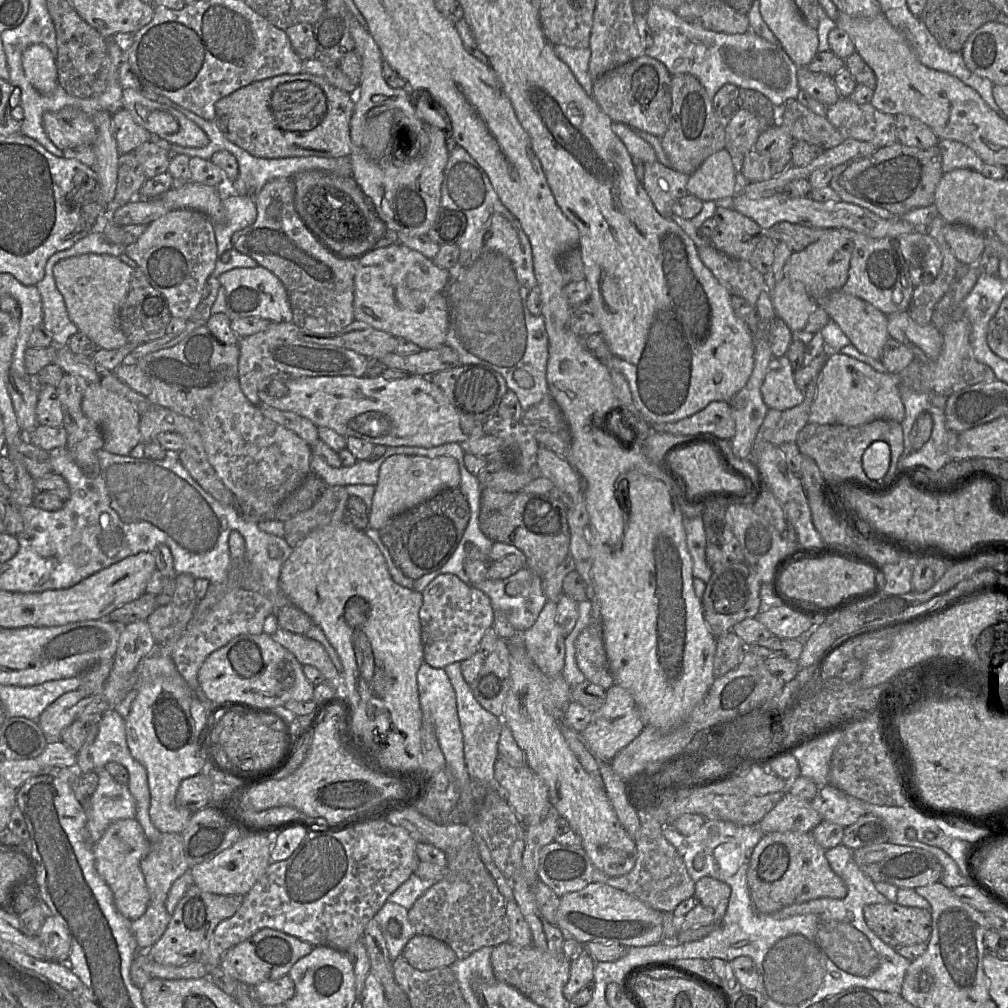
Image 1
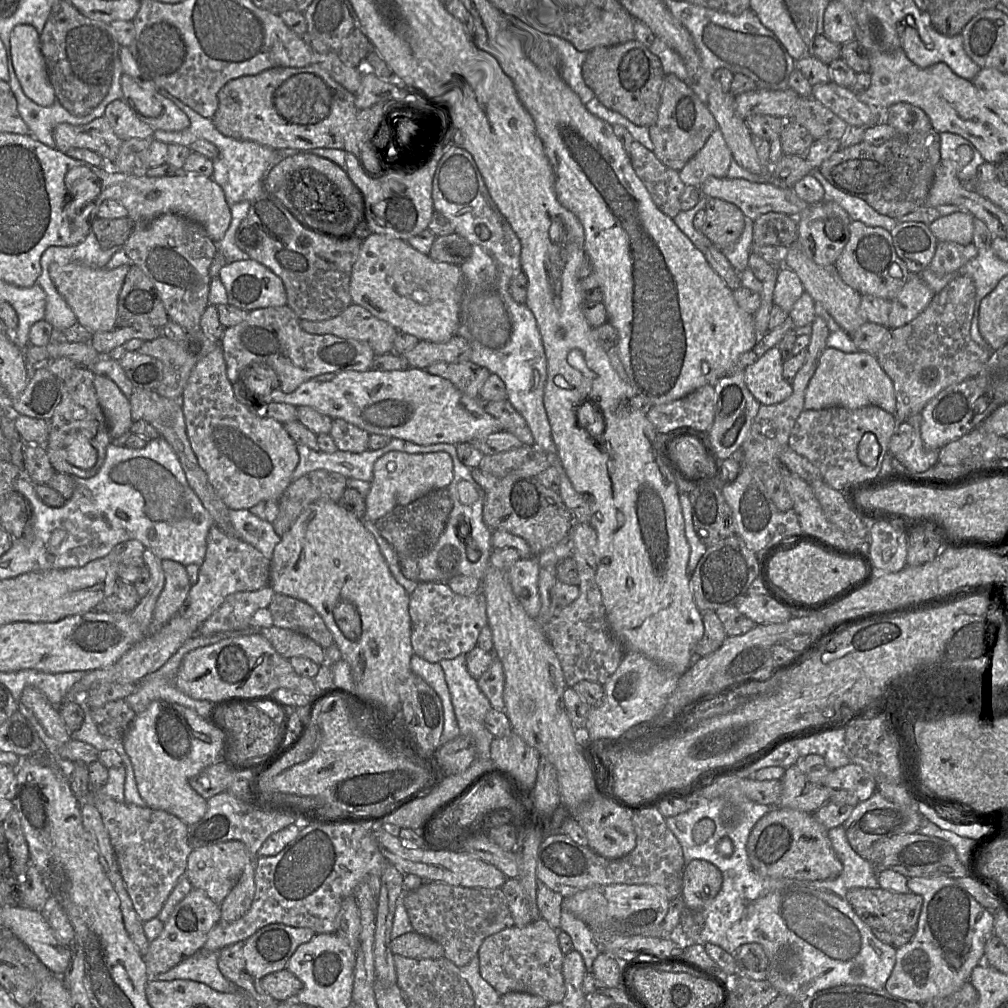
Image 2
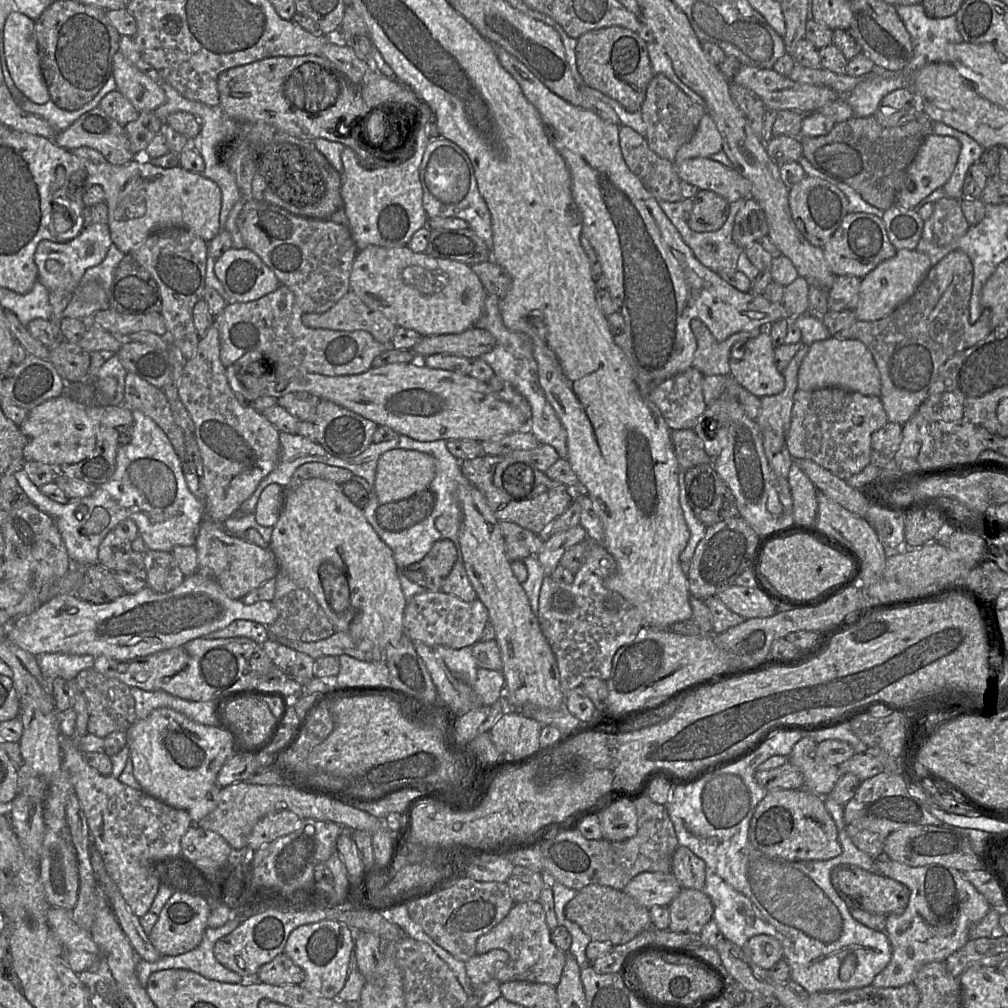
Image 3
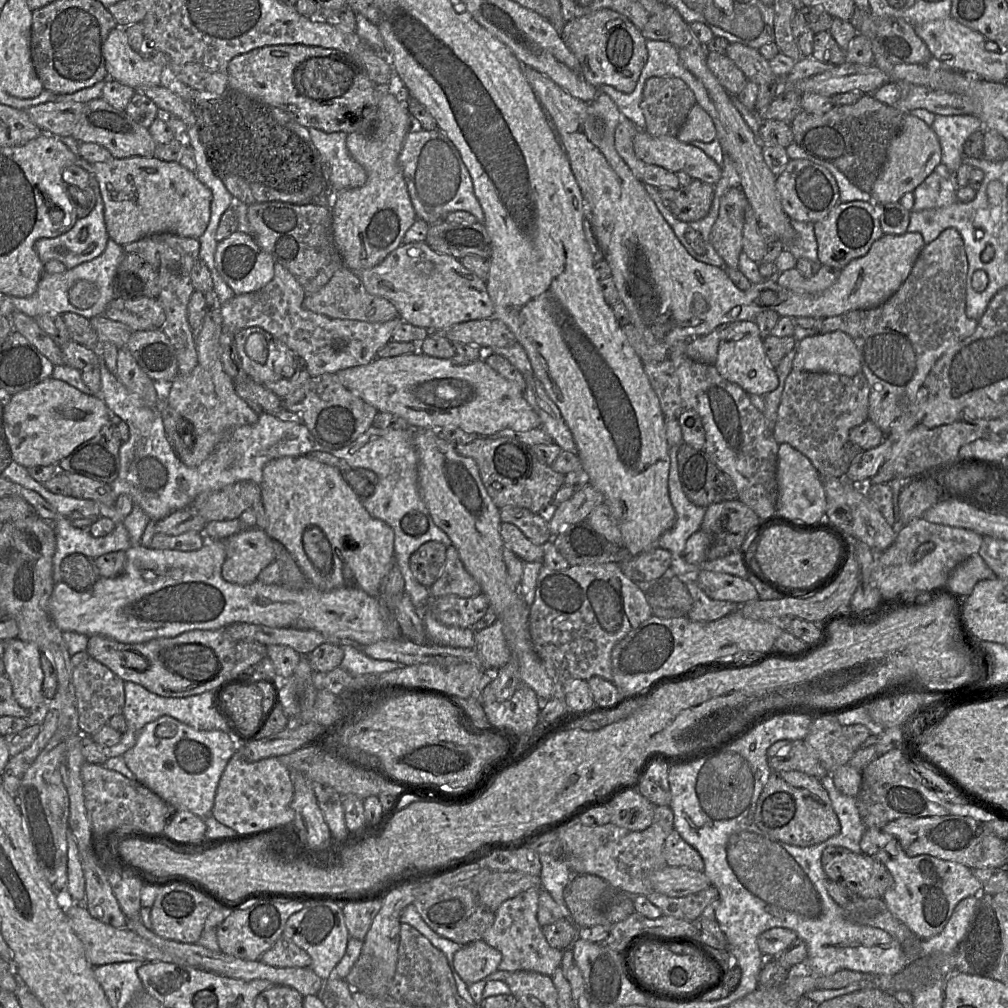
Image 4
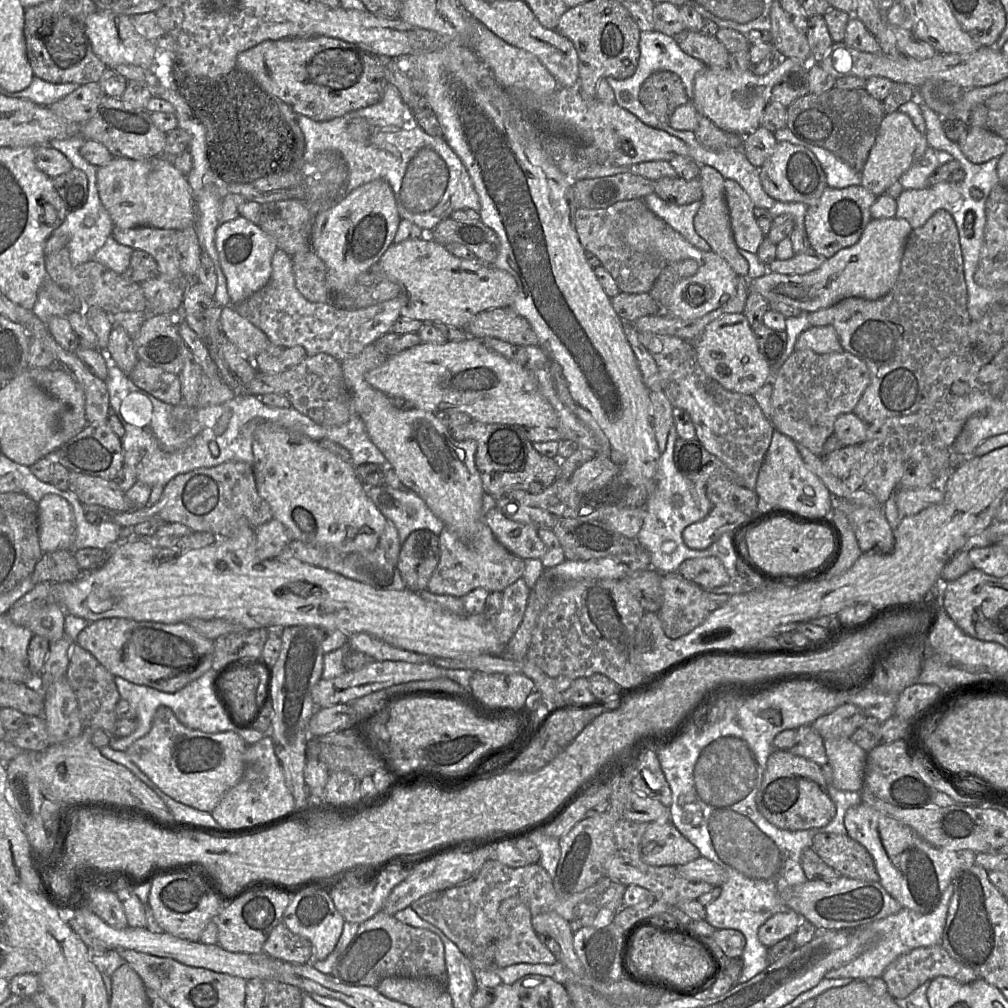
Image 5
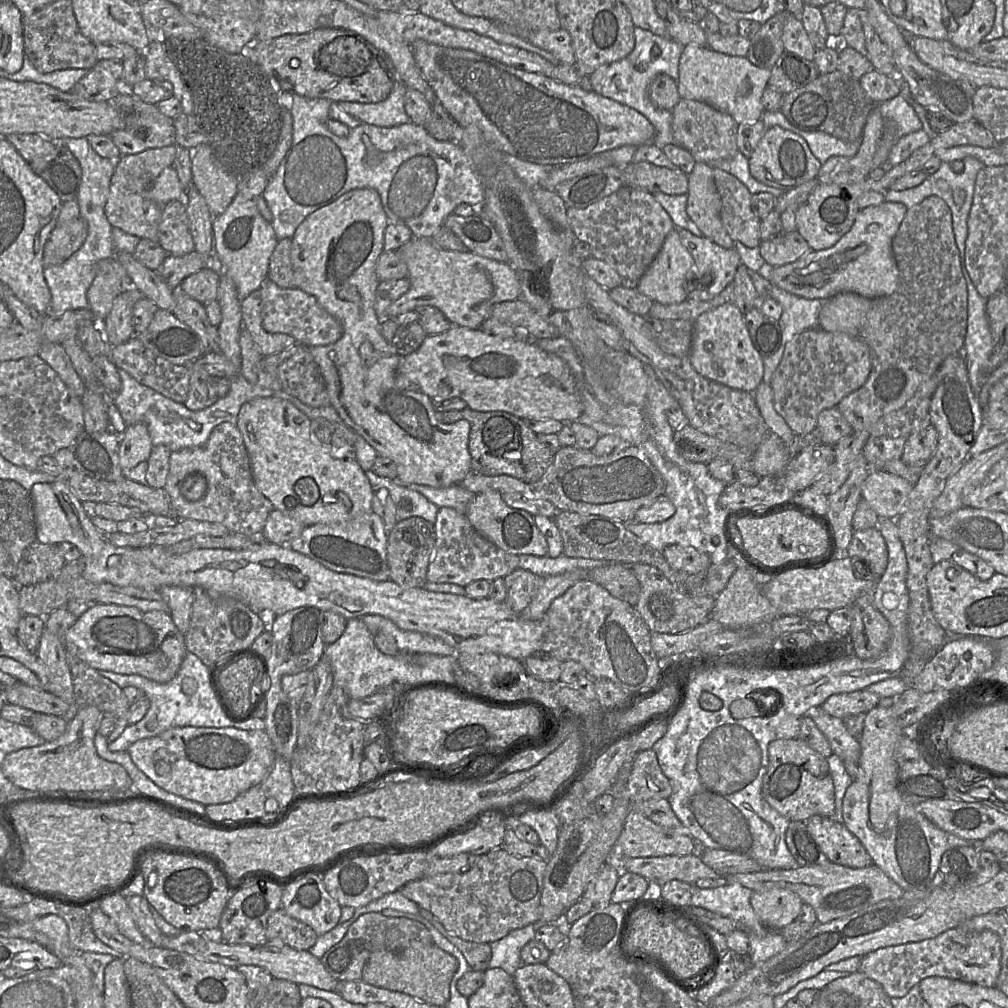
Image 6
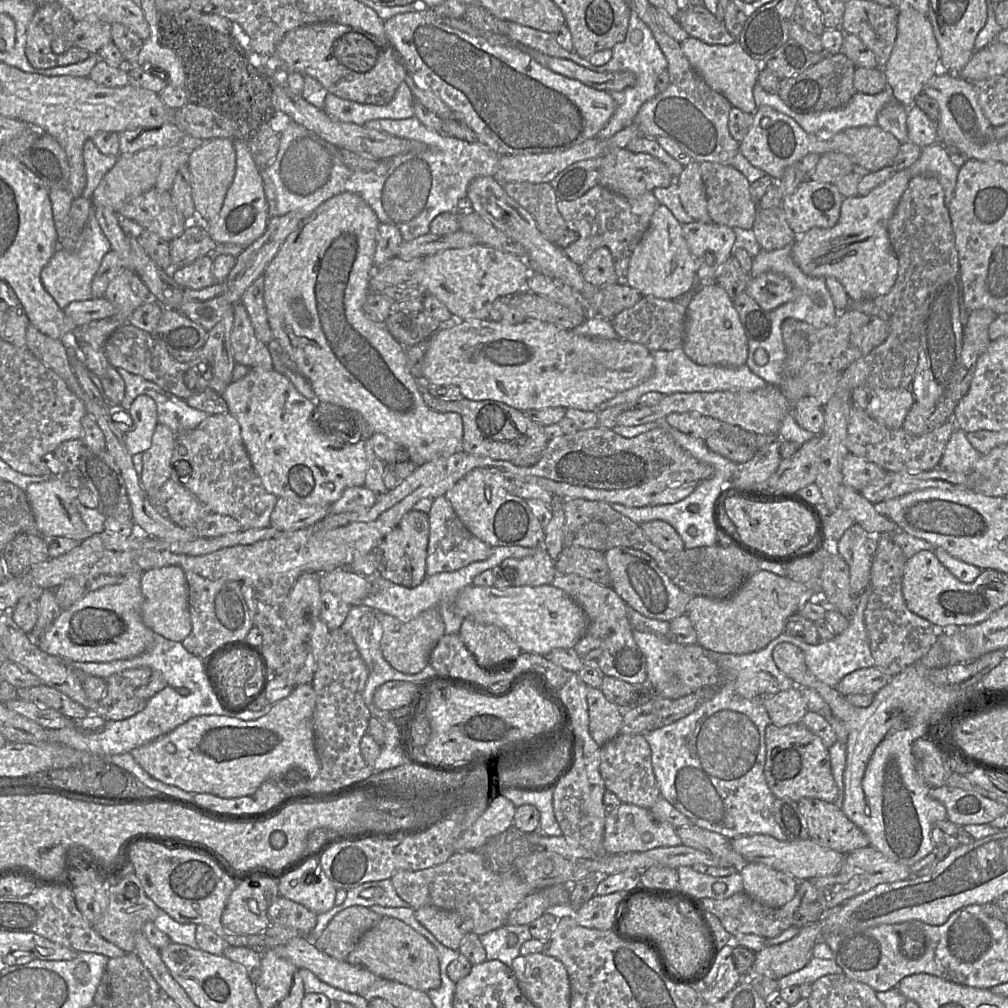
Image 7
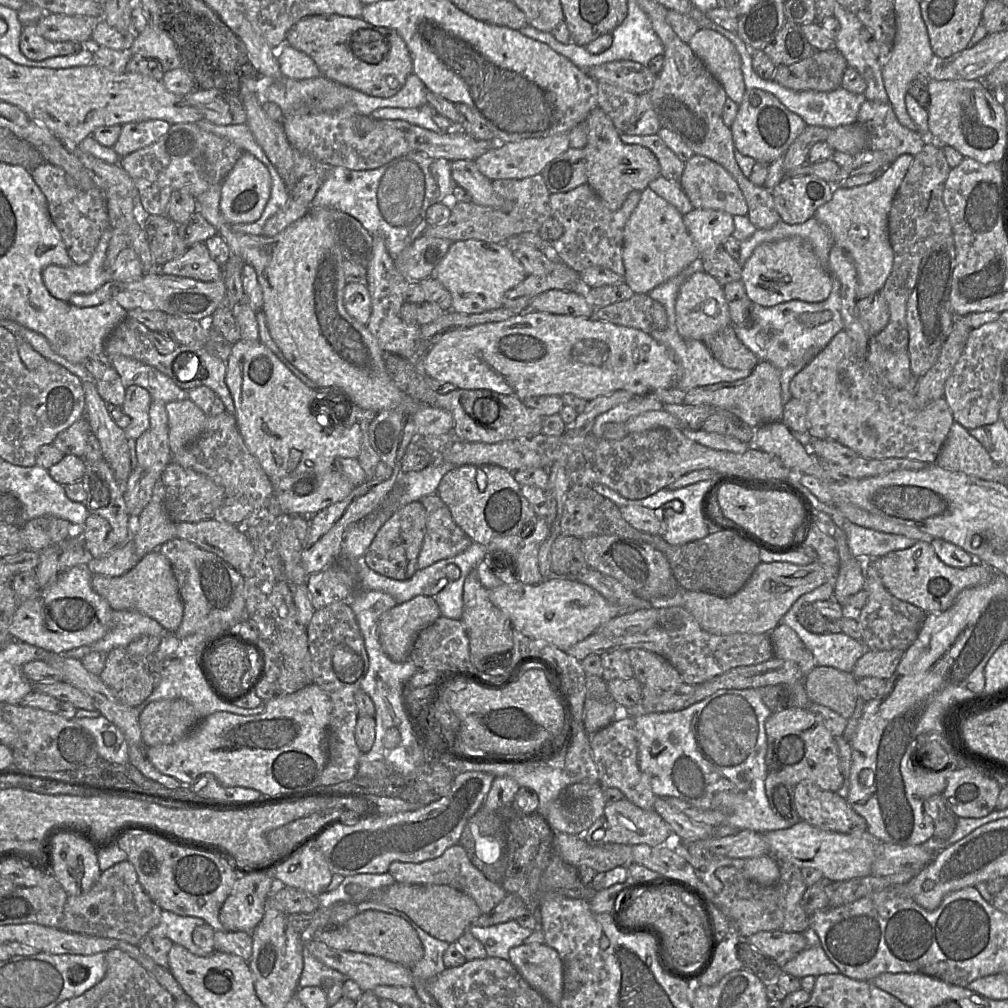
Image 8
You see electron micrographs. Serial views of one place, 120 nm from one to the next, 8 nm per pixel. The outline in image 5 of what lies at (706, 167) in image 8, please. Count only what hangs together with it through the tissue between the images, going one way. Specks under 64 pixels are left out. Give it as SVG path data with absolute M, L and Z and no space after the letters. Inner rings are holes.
M725 179L725 199L730 224L738 248L757 254L764 235L754 216L754 204L745 190L735 181Z

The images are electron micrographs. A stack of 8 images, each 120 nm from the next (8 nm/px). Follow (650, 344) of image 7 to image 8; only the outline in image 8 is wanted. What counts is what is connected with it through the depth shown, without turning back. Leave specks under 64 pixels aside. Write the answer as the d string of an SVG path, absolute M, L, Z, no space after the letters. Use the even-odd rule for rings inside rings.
M634 293L628 300L595 309L594 316L601 321L639 329L647 334L664 331L667 327L667 313L664 306L644 293Z

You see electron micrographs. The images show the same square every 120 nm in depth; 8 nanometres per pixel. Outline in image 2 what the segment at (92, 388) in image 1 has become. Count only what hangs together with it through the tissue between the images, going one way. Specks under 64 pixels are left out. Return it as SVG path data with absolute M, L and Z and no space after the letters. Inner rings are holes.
M94 376L94 389L98 403L106 417L113 441L130 432L132 423L131 406L119 387L109 378Z

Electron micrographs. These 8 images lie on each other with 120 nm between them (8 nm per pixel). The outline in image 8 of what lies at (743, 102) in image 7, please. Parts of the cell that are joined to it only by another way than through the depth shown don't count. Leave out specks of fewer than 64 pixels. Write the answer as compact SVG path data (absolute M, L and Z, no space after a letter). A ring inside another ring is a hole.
M700 28L688 45L720 82L728 98L739 105L743 100L746 86L741 59L734 44L714 30Z

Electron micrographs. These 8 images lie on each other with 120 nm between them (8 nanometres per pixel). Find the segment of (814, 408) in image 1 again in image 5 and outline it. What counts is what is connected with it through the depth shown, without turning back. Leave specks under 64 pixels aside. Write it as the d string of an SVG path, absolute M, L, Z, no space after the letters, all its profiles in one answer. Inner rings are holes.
M812 326L797 339L794 351L811 350L817 354L829 354L843 350L837 332L832 326Z

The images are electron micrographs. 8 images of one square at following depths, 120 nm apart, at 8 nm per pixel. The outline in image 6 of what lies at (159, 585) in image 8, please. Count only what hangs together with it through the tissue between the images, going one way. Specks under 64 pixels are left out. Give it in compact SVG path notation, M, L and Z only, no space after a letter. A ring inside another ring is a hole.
M164 586L159 589L158 594L168 605L169 615L177 629L185 634L190 624L193 590L180 586Z

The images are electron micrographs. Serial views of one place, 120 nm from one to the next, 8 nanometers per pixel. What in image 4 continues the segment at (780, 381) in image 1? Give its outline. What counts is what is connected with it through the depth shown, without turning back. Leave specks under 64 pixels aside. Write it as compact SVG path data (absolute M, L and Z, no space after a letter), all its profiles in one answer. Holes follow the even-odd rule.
M738 321L726 325L722 332L714 367L724 379L739 385L749 395L764 396L779 385L779 378L775 368L768 361L763 347L763 338L754 321Z

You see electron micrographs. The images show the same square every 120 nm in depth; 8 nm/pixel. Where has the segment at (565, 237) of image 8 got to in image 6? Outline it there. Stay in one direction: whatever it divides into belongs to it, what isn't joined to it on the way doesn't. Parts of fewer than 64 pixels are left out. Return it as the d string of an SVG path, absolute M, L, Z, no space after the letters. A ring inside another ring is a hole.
M622 187L587 208L567 207L566 215L576 239L589 245L591 256L608 263L621 277L621 285L632 289L637 288L666 236L675 228L652 193L632 187Z

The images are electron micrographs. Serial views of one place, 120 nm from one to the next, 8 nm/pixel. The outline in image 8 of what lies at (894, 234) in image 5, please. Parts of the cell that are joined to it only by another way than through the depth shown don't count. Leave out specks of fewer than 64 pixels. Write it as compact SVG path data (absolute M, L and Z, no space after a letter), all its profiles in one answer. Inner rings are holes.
M902 154L874 181L854 188L834 188L832 199L817 209L815 219L826 226L835 245L845 250L853 259L857 270L857 300L882 290L893 266L893 250L889 239L888 217L893 199L913 161L911 154Z

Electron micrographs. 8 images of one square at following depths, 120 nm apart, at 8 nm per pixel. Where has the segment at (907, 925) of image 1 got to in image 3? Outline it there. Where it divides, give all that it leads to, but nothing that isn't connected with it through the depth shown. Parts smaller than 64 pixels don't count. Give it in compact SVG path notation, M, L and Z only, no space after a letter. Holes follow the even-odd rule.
M837 866L831 872L831 883L848 908L858 908L886 917L890 914L902 914L909 903L908 887L879 872L867 871L857 866Z

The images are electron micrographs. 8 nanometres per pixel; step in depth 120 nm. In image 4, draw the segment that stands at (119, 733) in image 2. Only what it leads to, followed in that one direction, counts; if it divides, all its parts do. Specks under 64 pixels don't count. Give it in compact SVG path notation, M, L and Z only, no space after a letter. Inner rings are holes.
M86 651L71 656L70 661L79 726L82 735L91 735L108 724L111 717L123 713L124 682L106 666L93 659Z

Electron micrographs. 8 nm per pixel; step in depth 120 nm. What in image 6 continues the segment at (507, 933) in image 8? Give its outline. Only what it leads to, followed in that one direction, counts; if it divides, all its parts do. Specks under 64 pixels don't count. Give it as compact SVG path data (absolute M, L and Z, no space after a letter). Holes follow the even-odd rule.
M535 924L511 931L500 940L490 943L491 960L489 968L501 968L511 976L521 966L521 949L535 938Z

